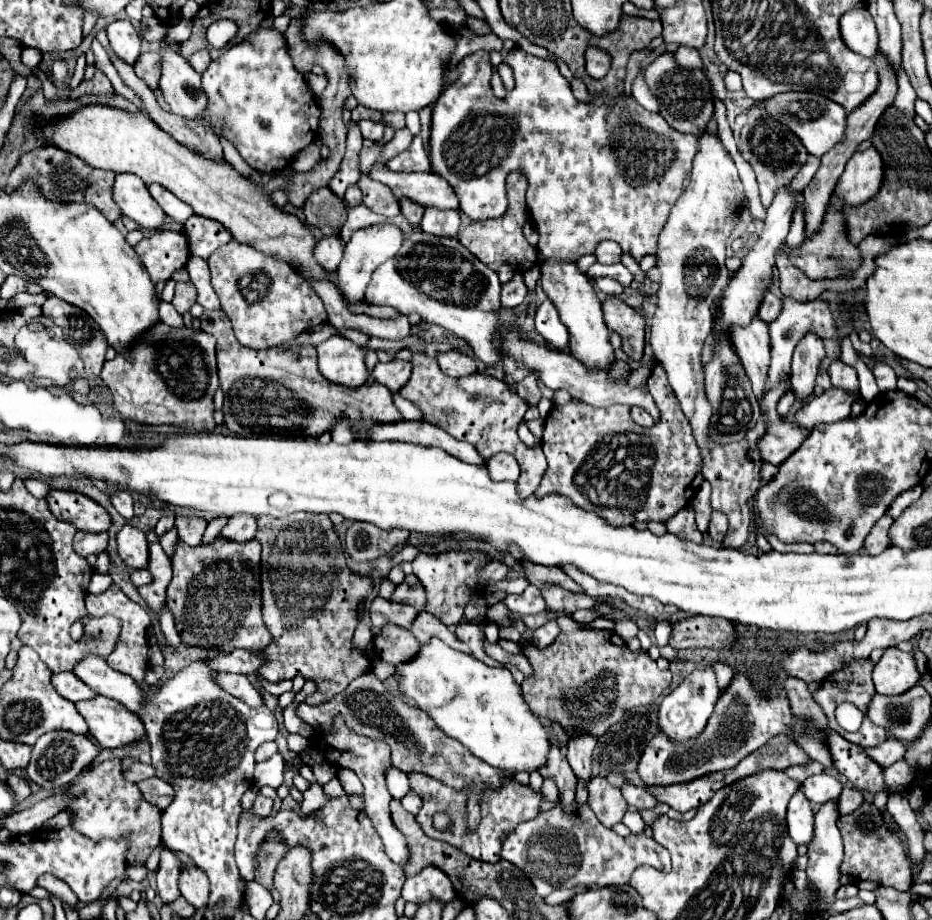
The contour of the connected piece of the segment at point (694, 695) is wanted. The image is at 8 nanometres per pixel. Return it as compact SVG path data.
M706 667L704 671L702 669L692 671L670 695L666 695L662 699L662 705L660 705L660 711L658 711L660 731L674 737L674 739L678 739L678 741L686 741L690 737L696 737L704 729L708 717L714 711L718 691L720 689L718 689L716 675L714 675L712 667Z

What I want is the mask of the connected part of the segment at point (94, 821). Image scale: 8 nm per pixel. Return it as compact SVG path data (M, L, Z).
M118 759L104 761L102 765L84 771L80 775L80 783L70 787L68 795L76 795L70 801L70 811L74 815L72 827L76 827L80 833L98 839L98 837L122 837L126 835L130 839L130 851L128 861L132 863L144 863L146 857L152 853L152 849L160 843L160 817L162 811L156 805L150 805L142 799L138 785L130 783L122 777L122 767Z

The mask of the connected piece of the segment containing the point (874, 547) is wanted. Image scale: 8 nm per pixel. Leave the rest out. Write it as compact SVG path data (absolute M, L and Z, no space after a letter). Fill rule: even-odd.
M886 513L876 525L874 525L874 529L870 531L870 535L866 537L866 545L864 545L864 549L870 553L870 555L878 555L878 553L882 553L884 549L888 549L890 545L892 545L892 541L890 541L890 525L894 523L894 519Z

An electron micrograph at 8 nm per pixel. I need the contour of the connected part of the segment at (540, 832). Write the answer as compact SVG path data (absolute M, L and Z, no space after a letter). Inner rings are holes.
M578 803L570 805L570 809L566 809L566 805L556 805L554 809L520 823L502 843L500 857L520 867L532 879L540 897L548 897L556 887L626 885L634 869L640 865L670 871L670 853L666 853L654 839L646 835L630 835L622 839L600 825L588 805Z

